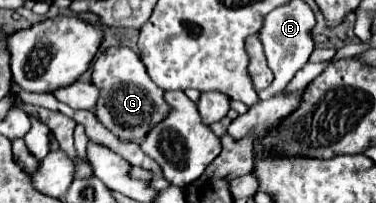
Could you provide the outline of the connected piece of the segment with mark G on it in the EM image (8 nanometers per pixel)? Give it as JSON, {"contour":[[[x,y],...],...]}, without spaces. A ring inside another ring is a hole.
{"contour":[[[111,46],[101,52],[93,64],[91,82],[101,88],[101,98],[95,110],[97,118],[125,142],[141,142],[141,138],[169,112],[163,100],[163,90],[149,78],[145,64],[131,48]]]}

